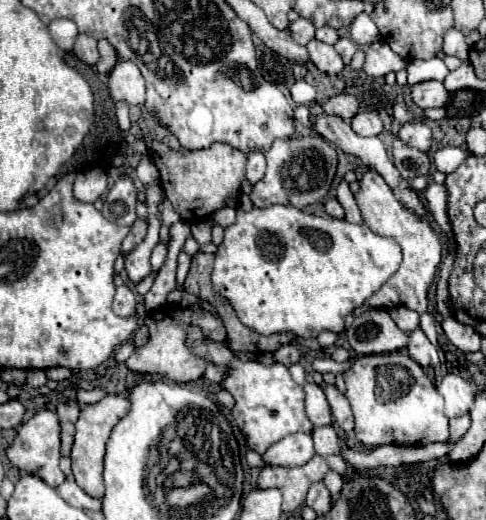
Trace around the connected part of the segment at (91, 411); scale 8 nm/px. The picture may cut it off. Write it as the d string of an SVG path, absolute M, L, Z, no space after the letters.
M107 394L103 400L95 404L87 404L81 408L81 416L75 424L75 442L71 450L71 460L73 460L73 476L77 486L85 490L93 498L103 498L103 454L105 454L105 442L113 430L113 426L129 412L129 400L121 394Z

